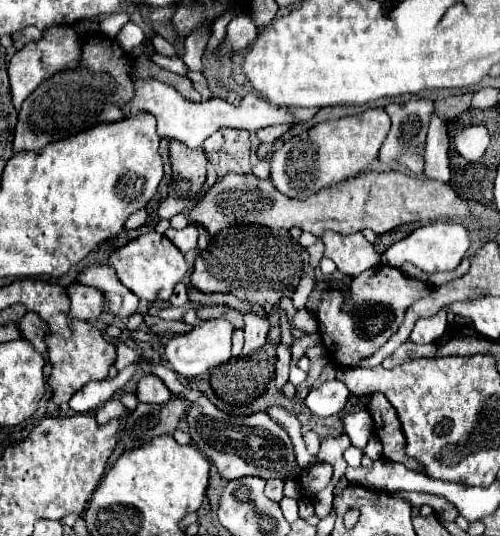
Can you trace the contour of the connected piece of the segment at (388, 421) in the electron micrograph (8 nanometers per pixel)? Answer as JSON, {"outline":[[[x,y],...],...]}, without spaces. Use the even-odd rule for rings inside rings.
{"outline":[[[380,392],[370,396],[366,410],[370,412],[370,416],[374,420],[374,434],[384,444],[384,458],[388,458],[392,462],[400,462],[410,470],[420,470],[420,464],[414,458],[406,456],[406,452],[404,452],[406,438],[400,430],[398,414],[392,408],[392,404],[386,400],[386,396],[380,394]]]}

